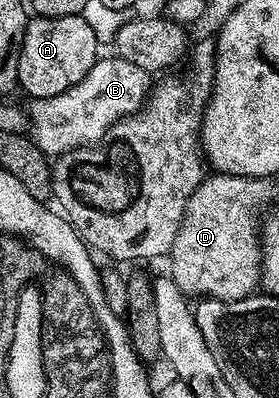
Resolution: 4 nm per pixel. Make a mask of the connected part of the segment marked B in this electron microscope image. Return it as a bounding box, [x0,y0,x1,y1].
[29,54,153,158]

